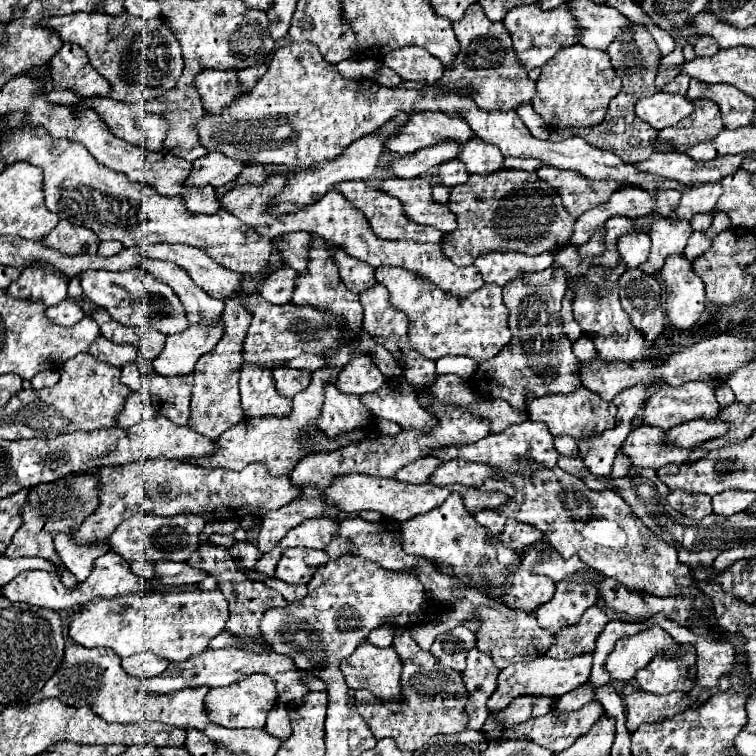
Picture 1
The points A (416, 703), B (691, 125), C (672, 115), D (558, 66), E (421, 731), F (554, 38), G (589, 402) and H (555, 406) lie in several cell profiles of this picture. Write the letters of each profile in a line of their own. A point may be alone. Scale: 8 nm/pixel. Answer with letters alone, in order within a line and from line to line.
A E
B
C
D
F
G H

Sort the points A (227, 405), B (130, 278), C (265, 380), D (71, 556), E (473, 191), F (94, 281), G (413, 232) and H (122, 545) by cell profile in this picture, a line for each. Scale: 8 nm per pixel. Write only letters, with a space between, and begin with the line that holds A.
A
B F
C
D
E
G
H

